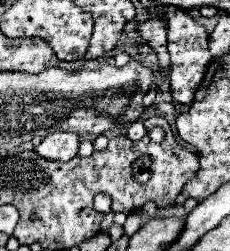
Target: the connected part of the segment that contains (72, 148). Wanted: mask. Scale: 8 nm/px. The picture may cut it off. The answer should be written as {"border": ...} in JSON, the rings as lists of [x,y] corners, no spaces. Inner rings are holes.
{"border":[[[53,132],[43,138],[43,142],[35,148],[35,152],[47,160],[59,160],[67,162],[77,156],[81,138],[77,134],[69,132]]]}

